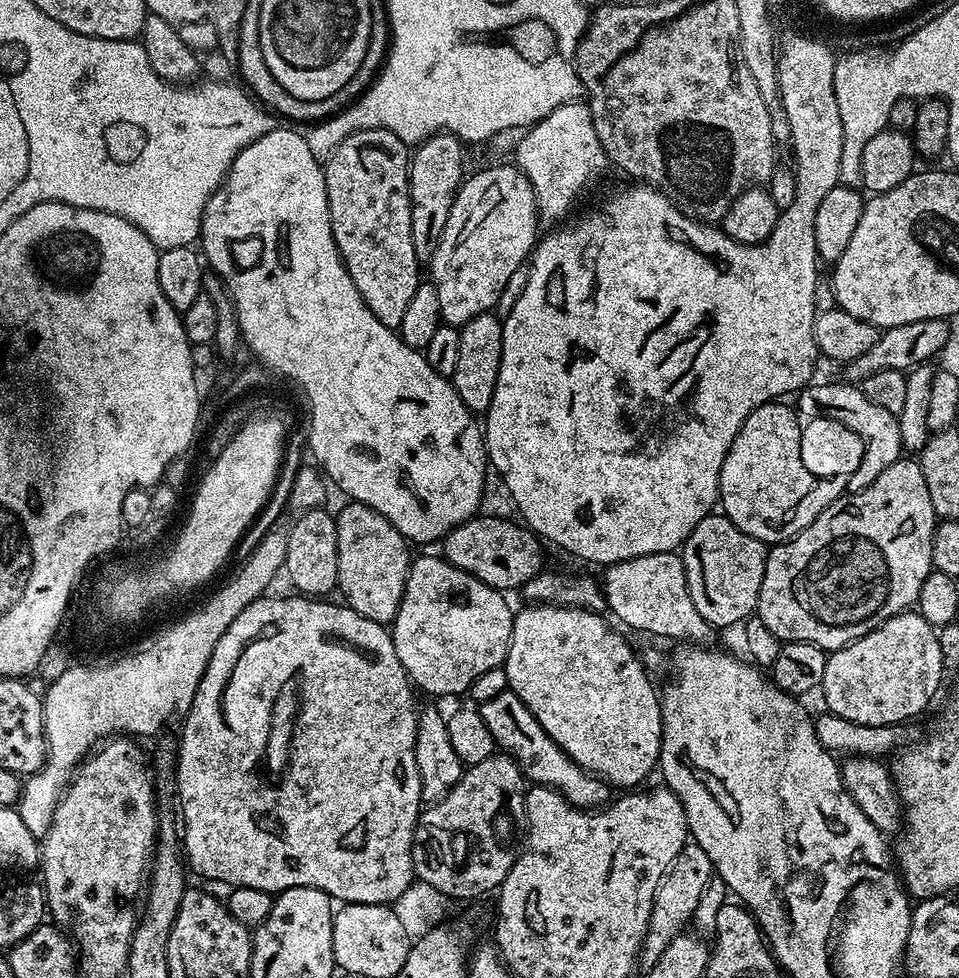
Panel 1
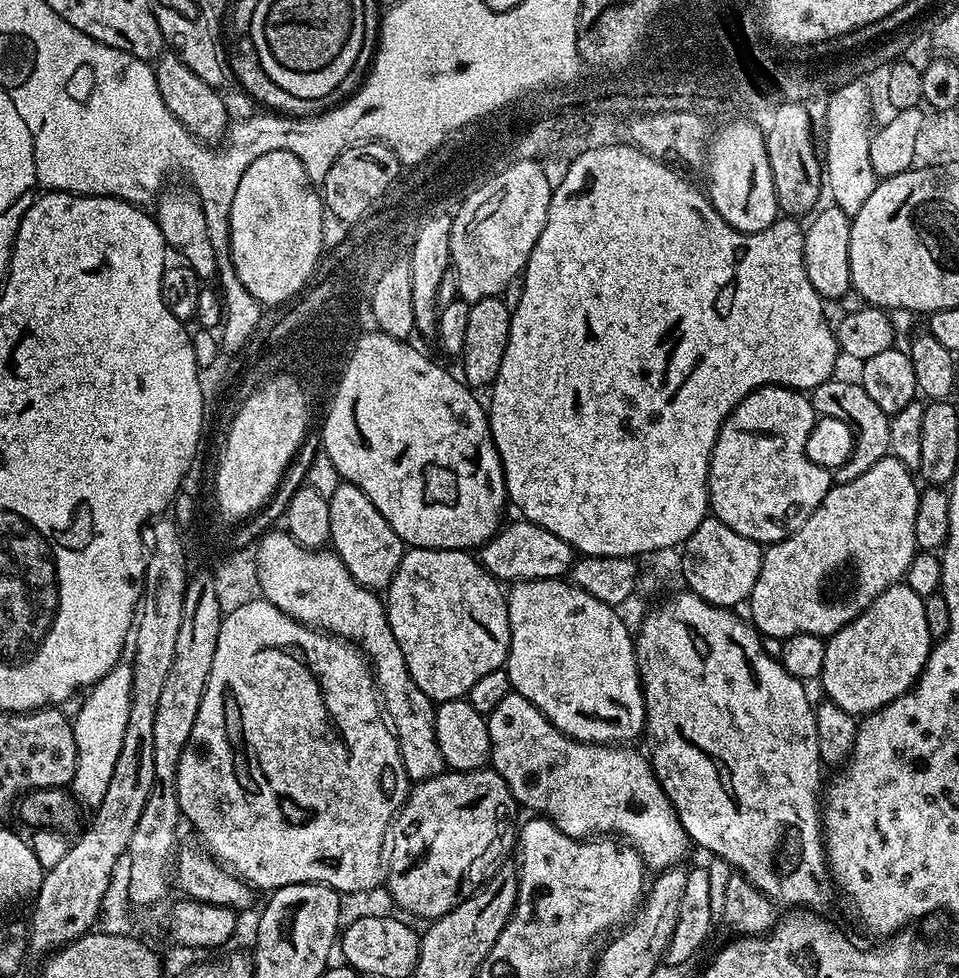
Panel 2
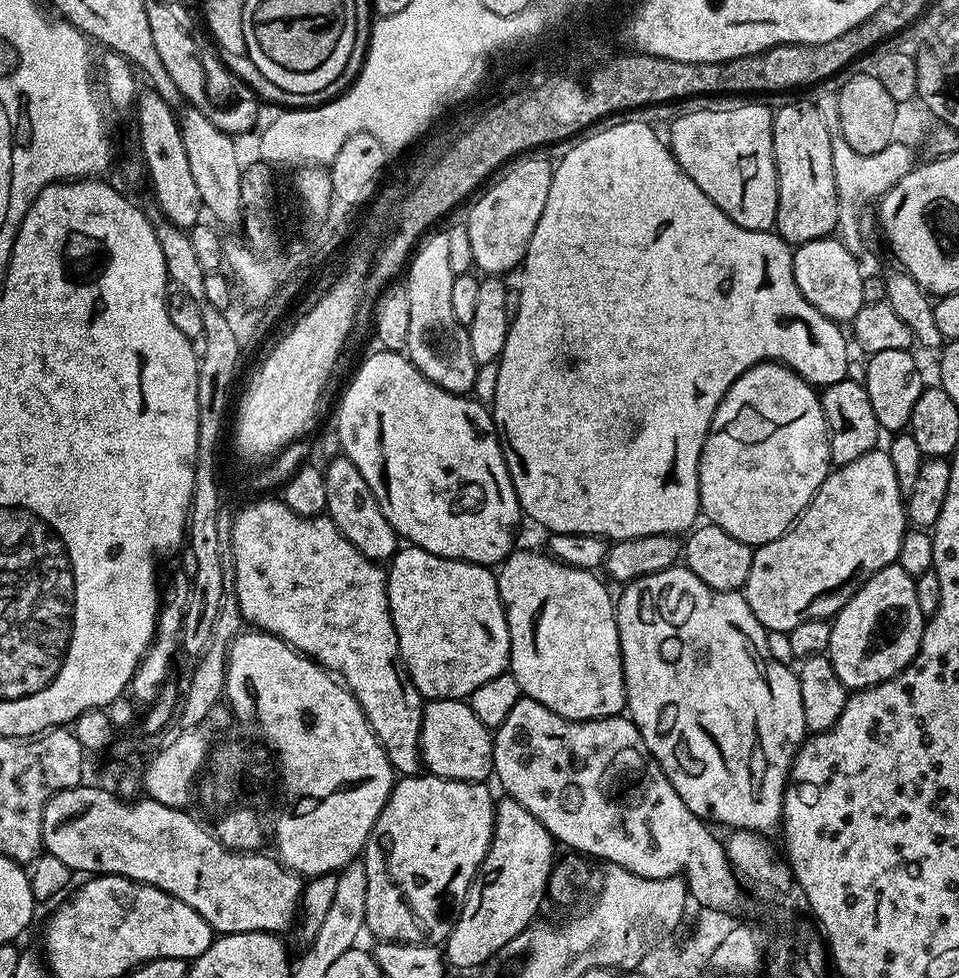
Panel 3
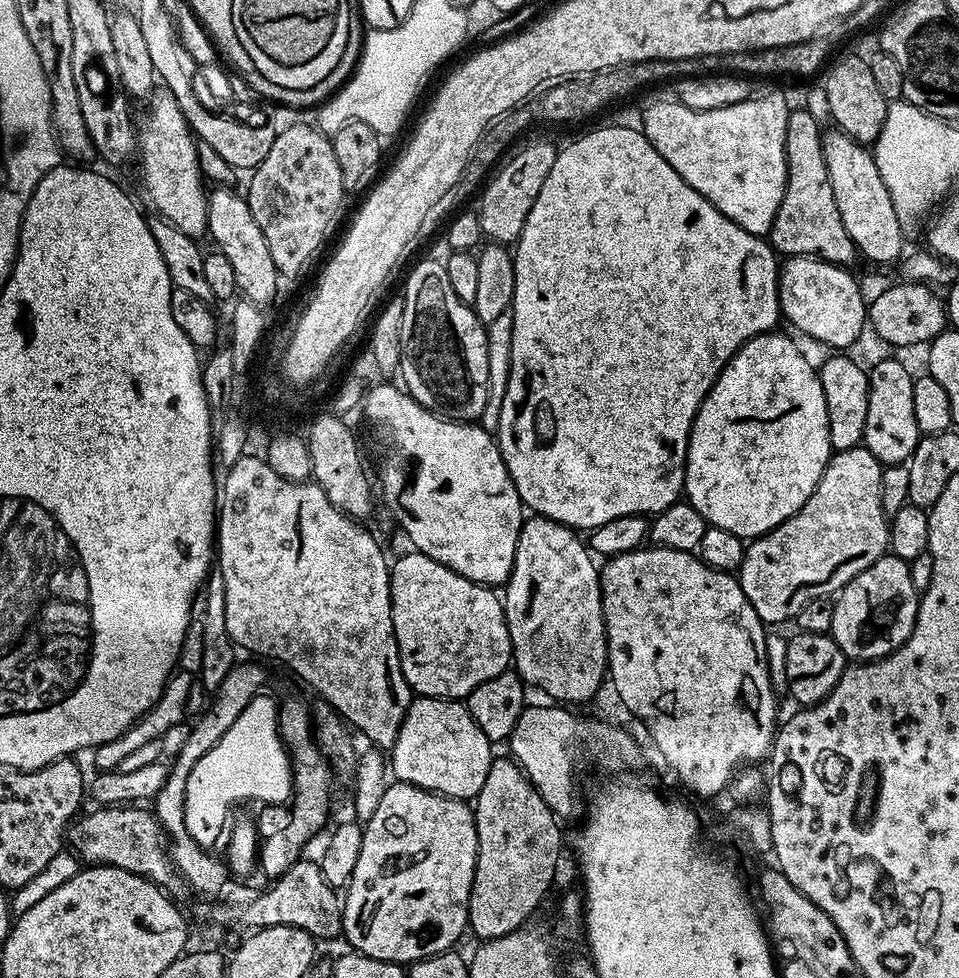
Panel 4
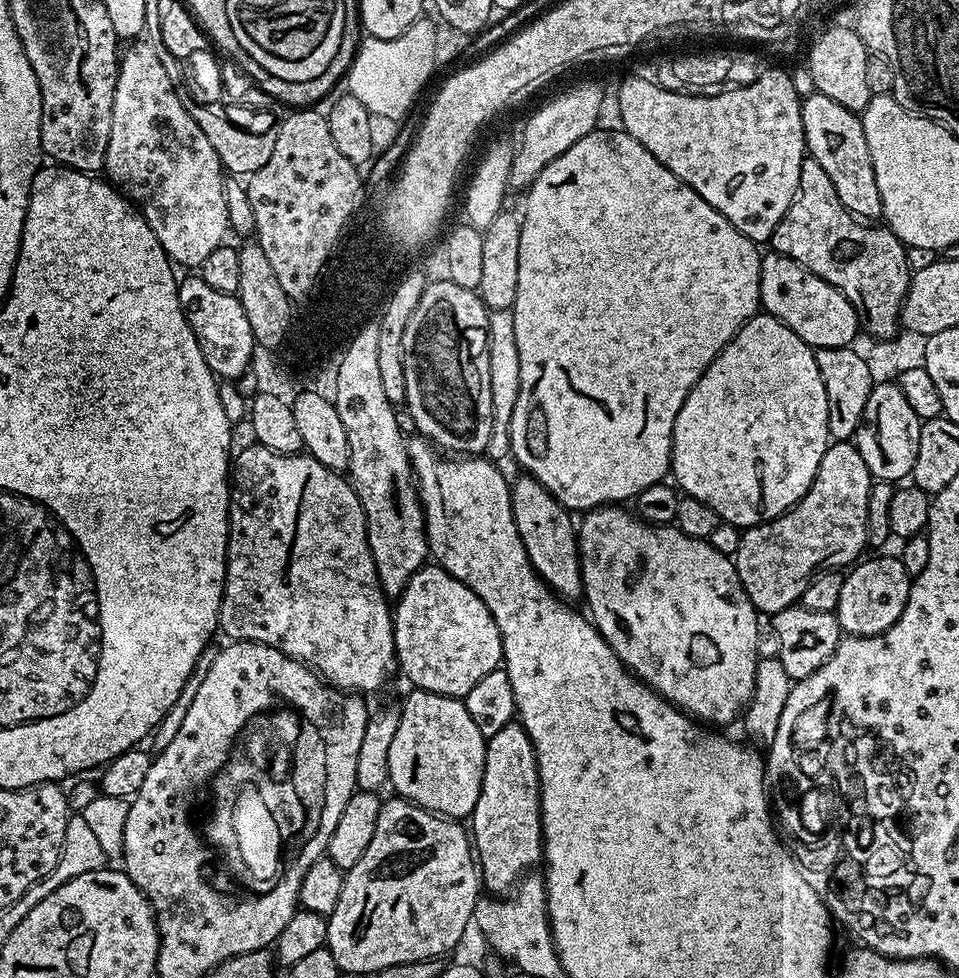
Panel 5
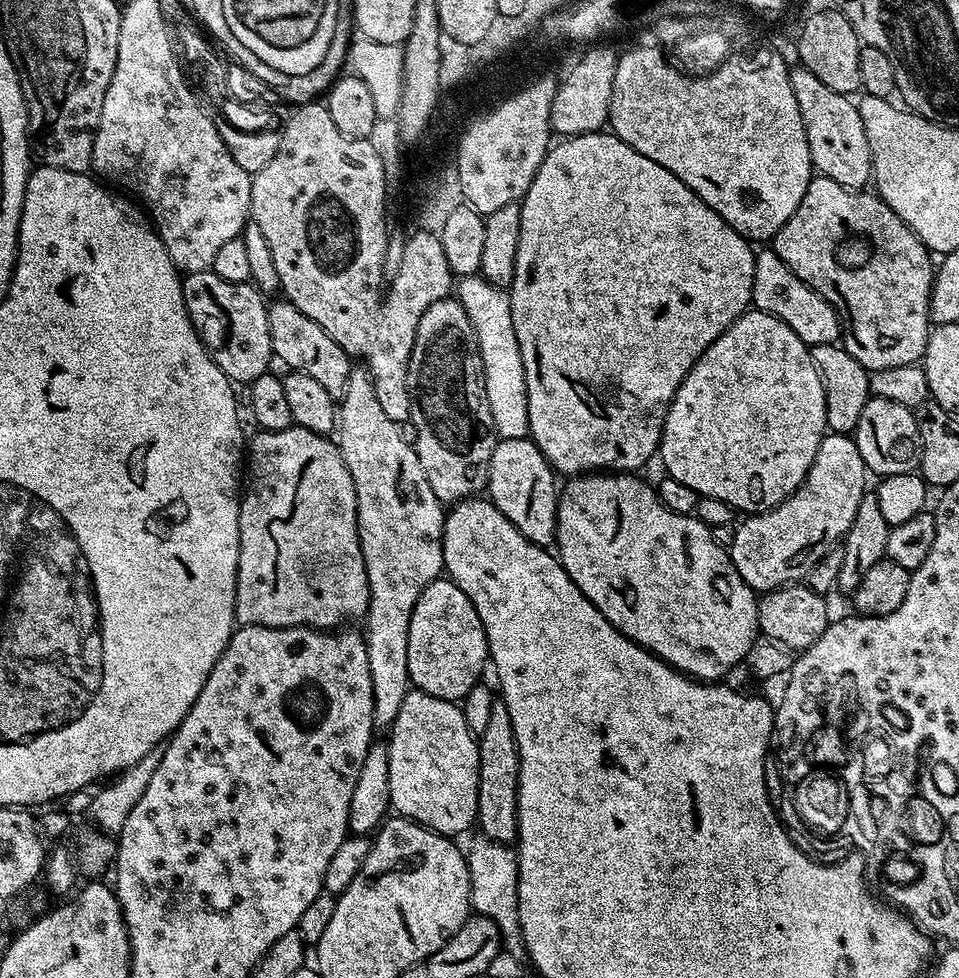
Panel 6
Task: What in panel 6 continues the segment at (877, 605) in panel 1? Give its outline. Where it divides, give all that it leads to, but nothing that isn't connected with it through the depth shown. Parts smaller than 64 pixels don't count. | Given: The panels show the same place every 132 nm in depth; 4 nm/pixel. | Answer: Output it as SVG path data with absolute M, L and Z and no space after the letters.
M843 432L825 435L806 478L794 494L767 512L749 515L736 524L730 555L738 574L742 574L753 592L763 594L803 581L810 566L814 566L830 546L843 541L866 491L864 476L866 469L855 439Z

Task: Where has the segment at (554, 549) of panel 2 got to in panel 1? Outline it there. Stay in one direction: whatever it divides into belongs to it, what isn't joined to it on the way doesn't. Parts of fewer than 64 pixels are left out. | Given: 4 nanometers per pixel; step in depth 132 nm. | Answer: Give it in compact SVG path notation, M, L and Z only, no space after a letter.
M477 515L465 524L460 524L444 537L444 559L466 570L474 578L486 582L486 586L491 588L523 589L524 584L530 582L530 578L534 578L545 567L540 537L531 528L515 519L503 520L500 516L484 515Z

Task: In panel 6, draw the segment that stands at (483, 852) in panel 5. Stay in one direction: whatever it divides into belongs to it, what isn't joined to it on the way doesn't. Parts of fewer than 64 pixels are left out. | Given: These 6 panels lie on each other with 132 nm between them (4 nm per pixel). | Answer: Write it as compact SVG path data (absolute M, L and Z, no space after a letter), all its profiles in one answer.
M497 698L490 709L486 730L478 738L480 745L480 777L478 778L478 806L476 819L483 835L500 844L511 845L516 839L516 803L518 802L518 770L520 755L510 722L510 710L503 699Z

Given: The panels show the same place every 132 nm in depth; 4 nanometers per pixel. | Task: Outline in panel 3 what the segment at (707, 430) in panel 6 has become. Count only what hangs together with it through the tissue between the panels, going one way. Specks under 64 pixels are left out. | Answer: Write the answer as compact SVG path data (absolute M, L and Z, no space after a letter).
M782 363L755 364L726 390L710 422L698 462L700 510L707 523L726 530L730 538L759 546L778 538L795 524L829 471L828 423L817 389Z

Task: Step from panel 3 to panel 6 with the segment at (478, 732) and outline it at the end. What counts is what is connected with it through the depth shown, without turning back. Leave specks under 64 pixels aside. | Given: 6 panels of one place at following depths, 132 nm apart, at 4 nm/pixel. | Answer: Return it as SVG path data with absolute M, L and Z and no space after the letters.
M410 690L406 698L402 698L402 710L398 710L398 718L392 723L390 729L392 740L387 741L388 757L390 758L390 798L392 799L392 808L405 820L413 820L416 824L426 826L438 834L449 838L459 837L459 832L464 832L468 827L477 823L476 807L478 806L478 778L480 777L480 745L477 737L472 735L472 731L466 726L464 709L459 703L434 698L430 694L419 690Z

